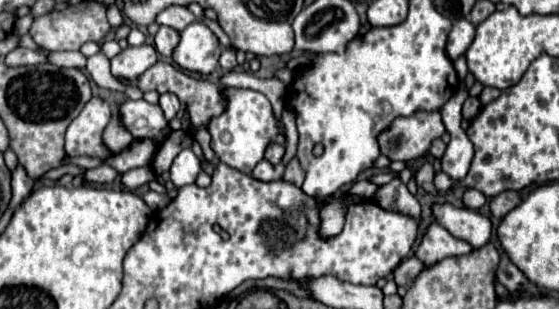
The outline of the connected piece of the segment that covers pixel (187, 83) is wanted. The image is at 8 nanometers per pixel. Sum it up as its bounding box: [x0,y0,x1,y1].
[120,61,226,163]

